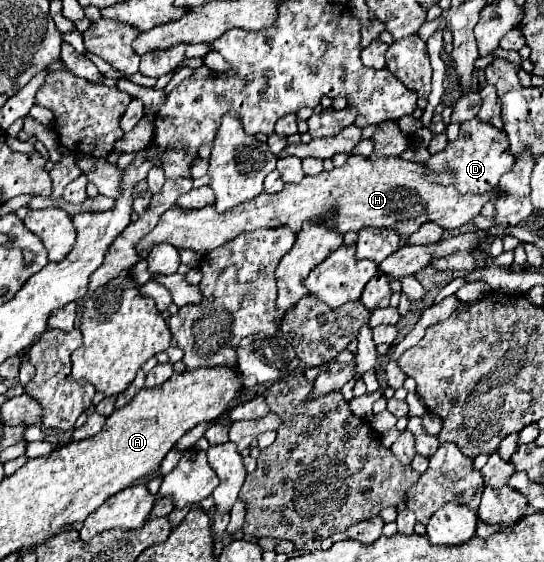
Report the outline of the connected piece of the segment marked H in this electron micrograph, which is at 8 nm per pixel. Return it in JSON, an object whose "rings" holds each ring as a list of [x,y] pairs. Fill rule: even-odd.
{"rings":[[[350,156],[346,160],[344,166],[334,168],[330,172],[322,172],[314,178],[306,178],[300,184],[286,184],[278,194],[268,194],[262,192],[258,198],[254,198],[252,202],[240,204],[228,212],[216,212],[214,206],[204,206],[198,210],[184,210],[178,204],[174,204],[158,222],[158,226],[138,242],[138,254],[150,252],[154,246],[168,242],[172,246],[176,246],[178,250],[186,250],[192,248],[198,254],[208,254],[214,248],[222,246],[228,240],[234,240],[238,234],[242,232],[252,232],[258,228],[276,228],[276,226],[288,226],[292,232],[298,232],[302,228],[302,222],[318,218],[318,216],[326,216],[326,212],[330,212],[332,208],[336,210],[336,214],[332,216],[332,224],[338,232],[346,234],[350,230],[362,230],[368,226],[382,226],[382,228],[394,228],[402,238],[408,238],[412,232],[416,232],[424,222],[438,222],[442,228],[446,230],[456,230],[464,224],[468,224],[474,216],[480,214],[482,206],[488,200],[494,200],[494,196],[498,196],[498,190],[494,192],[486,192],[486,196],[478,196],[478,194],[460,194],[454,186],[442,186],[436,182],[426,180],[426,168],[420,162],[410,162],[410,160],[402,160],[398,156],[388,156],[388,158],[376,158],[370,160],[366,156]]]}

